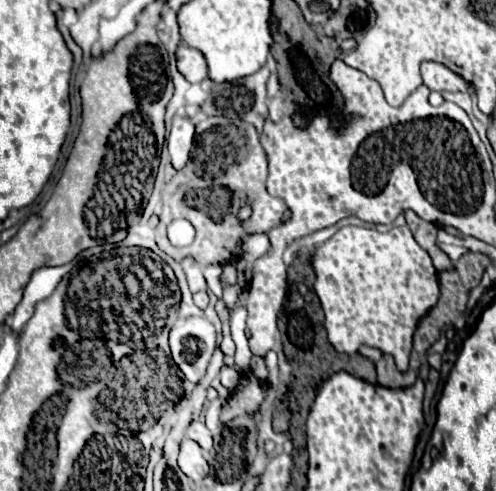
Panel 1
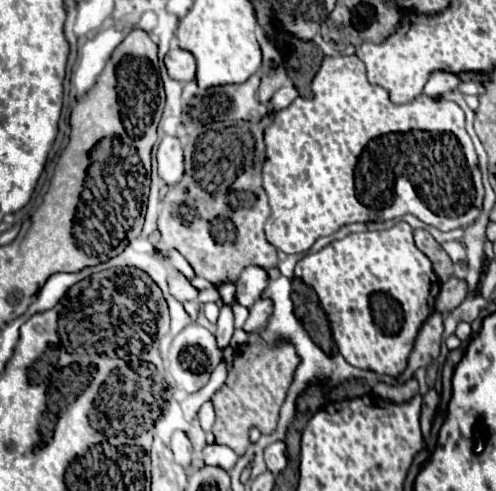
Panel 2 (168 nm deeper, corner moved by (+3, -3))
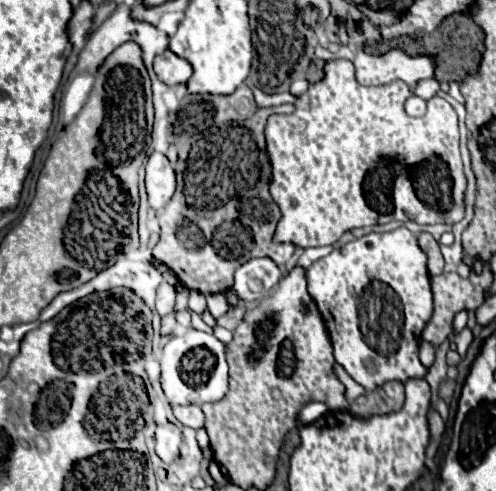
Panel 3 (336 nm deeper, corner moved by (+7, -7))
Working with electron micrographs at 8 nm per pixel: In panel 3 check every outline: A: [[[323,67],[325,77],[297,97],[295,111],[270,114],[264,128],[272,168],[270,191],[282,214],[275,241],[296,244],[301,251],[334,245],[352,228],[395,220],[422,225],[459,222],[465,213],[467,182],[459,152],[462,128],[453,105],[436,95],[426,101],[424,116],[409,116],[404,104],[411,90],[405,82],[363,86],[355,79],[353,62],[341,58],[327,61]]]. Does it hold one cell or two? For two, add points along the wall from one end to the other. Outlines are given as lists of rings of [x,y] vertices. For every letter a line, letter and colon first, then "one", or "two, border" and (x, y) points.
A: one

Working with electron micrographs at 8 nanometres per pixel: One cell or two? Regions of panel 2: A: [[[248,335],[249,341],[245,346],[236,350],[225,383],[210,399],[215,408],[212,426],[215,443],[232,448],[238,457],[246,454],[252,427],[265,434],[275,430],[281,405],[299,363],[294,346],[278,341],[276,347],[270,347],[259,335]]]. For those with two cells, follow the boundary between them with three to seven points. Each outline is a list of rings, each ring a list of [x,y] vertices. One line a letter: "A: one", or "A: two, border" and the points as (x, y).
A: one

